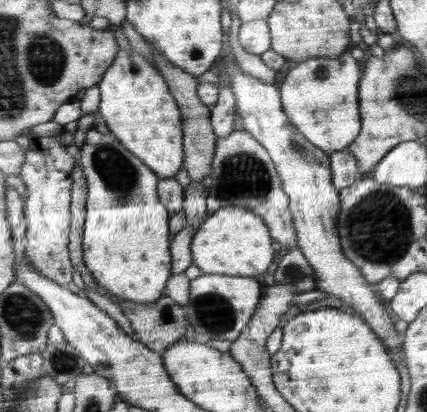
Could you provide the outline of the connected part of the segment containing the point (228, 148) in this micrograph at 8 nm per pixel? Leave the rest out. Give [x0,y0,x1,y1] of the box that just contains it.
[205,121,298,251]

